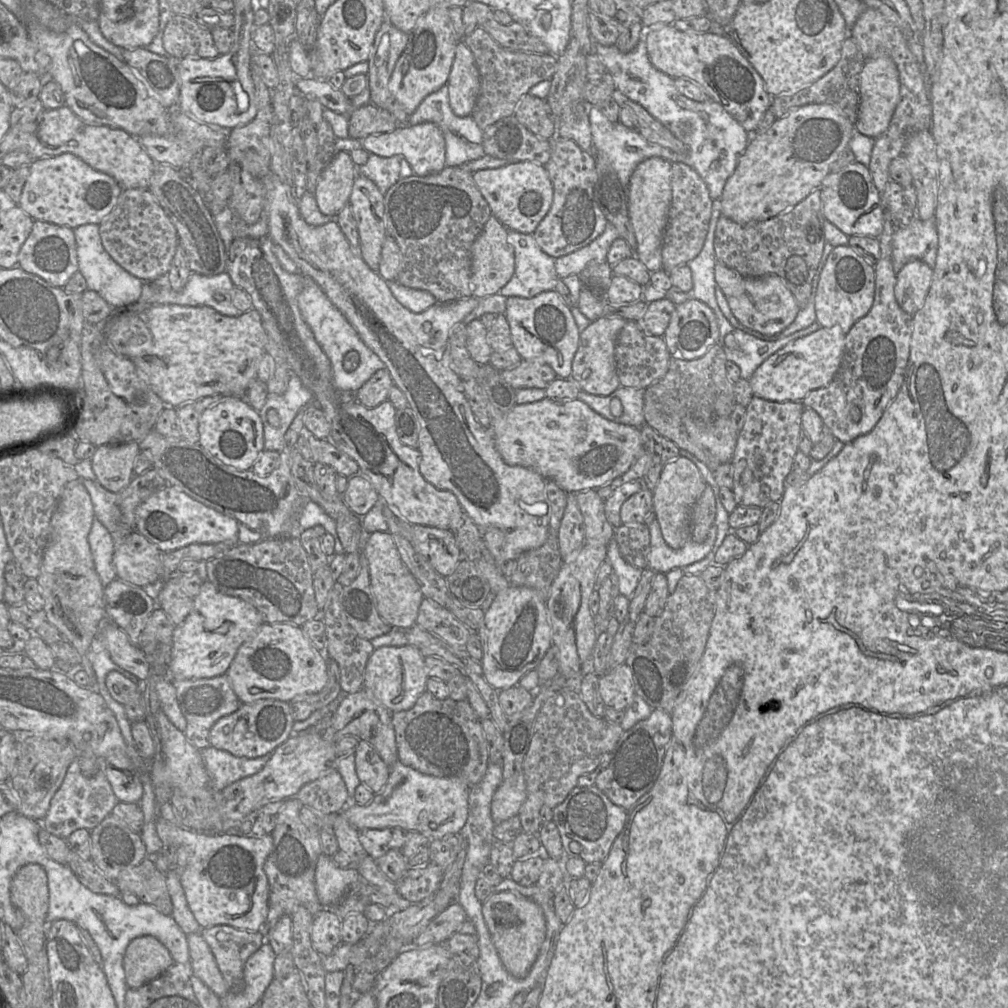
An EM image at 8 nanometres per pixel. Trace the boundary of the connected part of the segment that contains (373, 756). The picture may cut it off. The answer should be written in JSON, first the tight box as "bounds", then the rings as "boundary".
{"bounds":[353,740,390,794],"boundary":[[[359,740],[353,755],[356,774],[360,782],[374,794],[380,793],[388,781],[390,767],[372,745],[363,740]]]}

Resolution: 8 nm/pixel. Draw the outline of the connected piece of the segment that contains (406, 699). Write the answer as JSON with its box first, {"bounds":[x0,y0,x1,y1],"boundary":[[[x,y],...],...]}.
{"bounds":[364,644,427,713],"boundary":[[[410,644],[399,647],[383,646],[374,649],[367,661],[364,689],[392,713],[412,708],[419,696],[426,691],[427,679],[424,657],[416,647]]]}

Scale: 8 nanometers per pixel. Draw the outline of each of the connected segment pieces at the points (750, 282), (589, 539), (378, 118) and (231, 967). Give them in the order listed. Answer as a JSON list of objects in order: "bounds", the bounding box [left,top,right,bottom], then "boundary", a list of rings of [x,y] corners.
[{"bounds":[714,262,800,335],"boundary":[[[716,262],[714,277],[736,319],[744,326],[762,334],[775,335],[781,332],[795,320],[800,311],[795,297],[777,275],[745,277]]]},{"bounds":[575,489,615,546],"boundary":[[[596,489],[576,493],[575,500],[583,516],[586,543],[606,546],[614,538],[615,528],[606,519],[604,500]]]},{"bounds":[347,104,404,139],"boundary":[[[373,104],[353,108],[347,118],[349,137],[353,139],[364,139],[371,134],[392,132],[404,126],[389,111]]]},{"bounds":[199,925,266,989],"boundary":[[[227,925],[201,928],[199,933],[210,947],[231,989],[241,986],[246,961],[266,943],[262,932],[249,932]]]}]

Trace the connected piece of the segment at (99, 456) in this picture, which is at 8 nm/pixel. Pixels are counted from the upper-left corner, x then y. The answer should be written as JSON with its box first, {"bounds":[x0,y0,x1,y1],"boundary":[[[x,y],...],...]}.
{"bounds":[90,441,139,493],"boundary":[[[136,441],[96,447],[90,460],[96,481],[113,493],[121,492],[135,476],[133,464],[139,452]]]}

